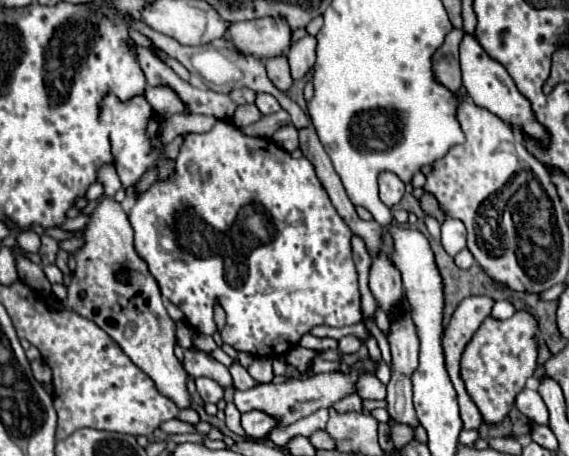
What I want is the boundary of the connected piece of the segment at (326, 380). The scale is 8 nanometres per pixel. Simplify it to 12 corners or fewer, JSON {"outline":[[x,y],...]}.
{"outline":[[368,358],[234,394],[240,412],[260,410],[290,426],[356,394]]}

